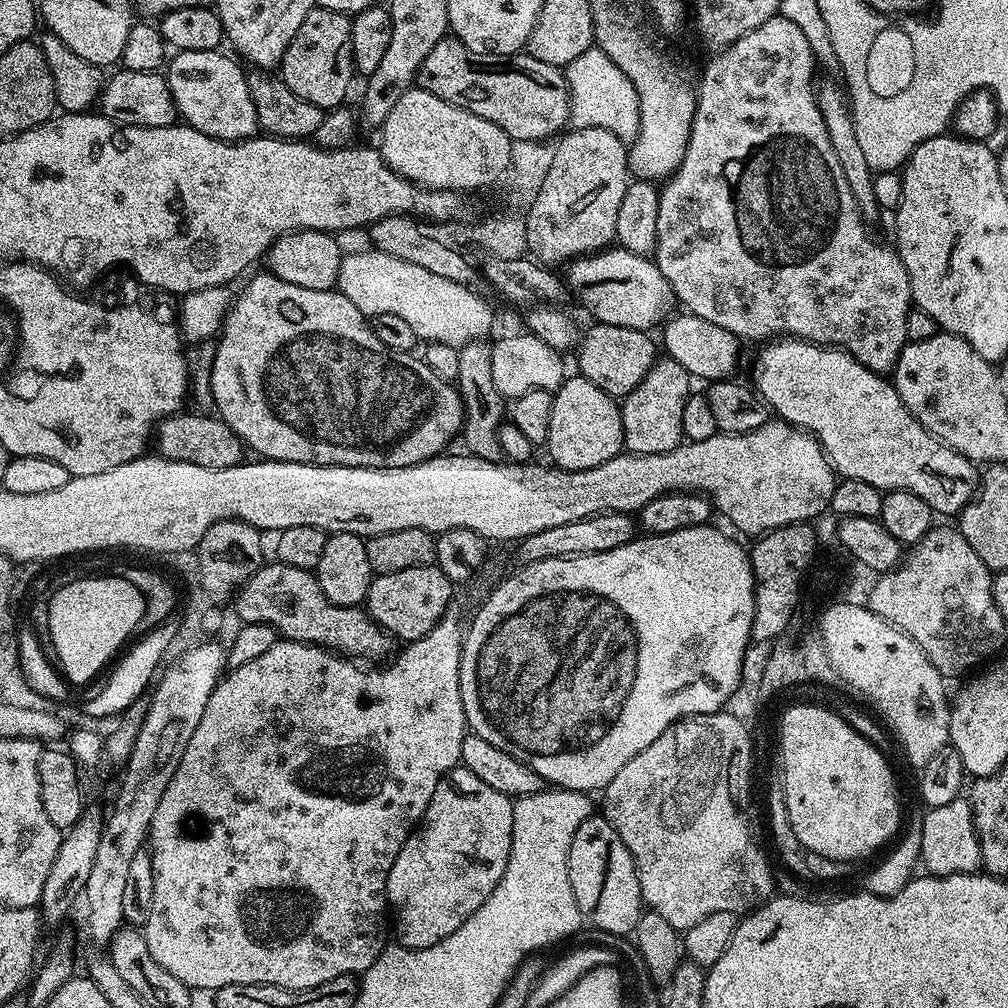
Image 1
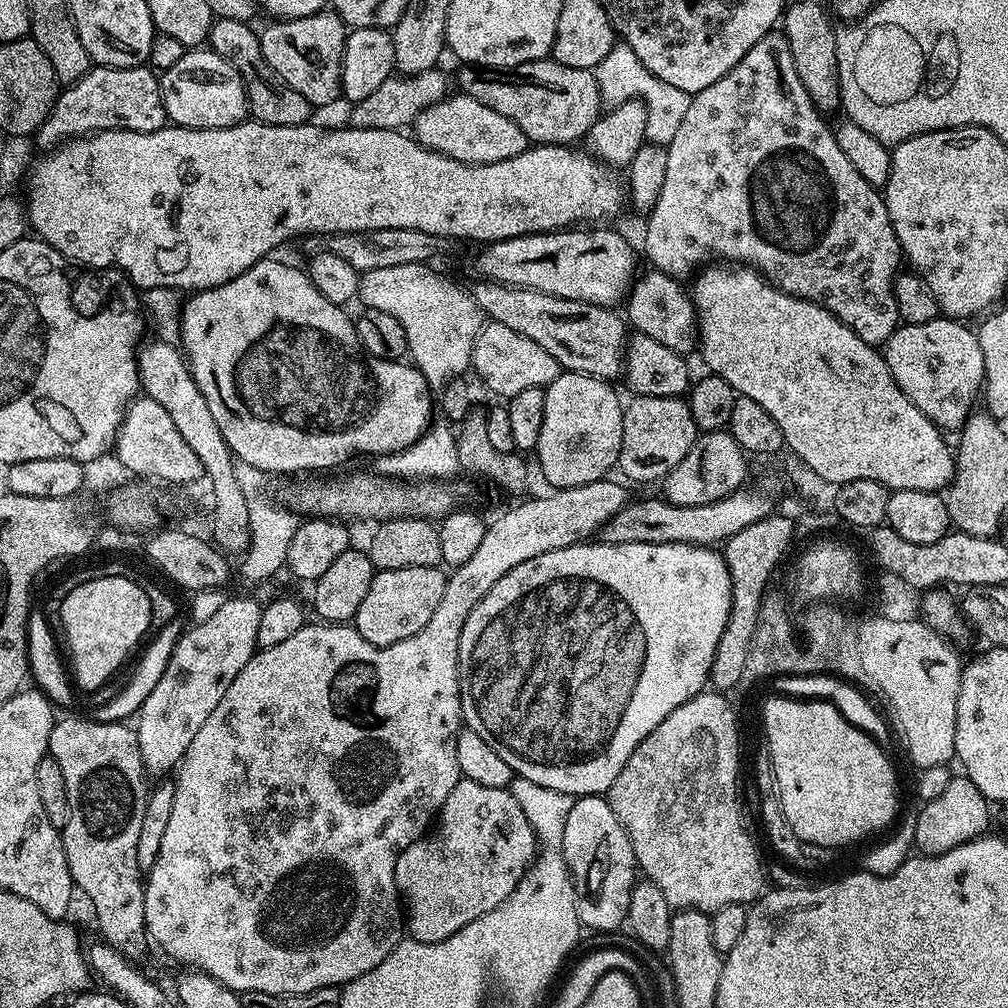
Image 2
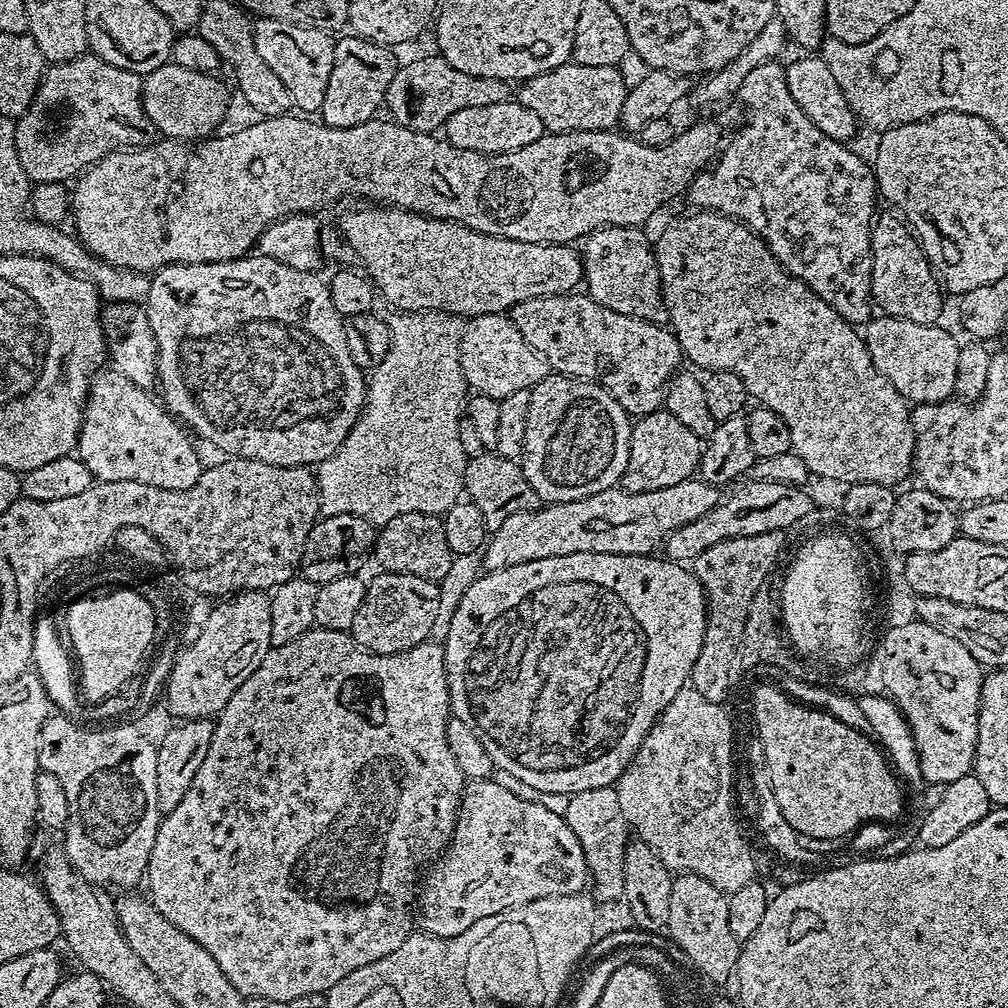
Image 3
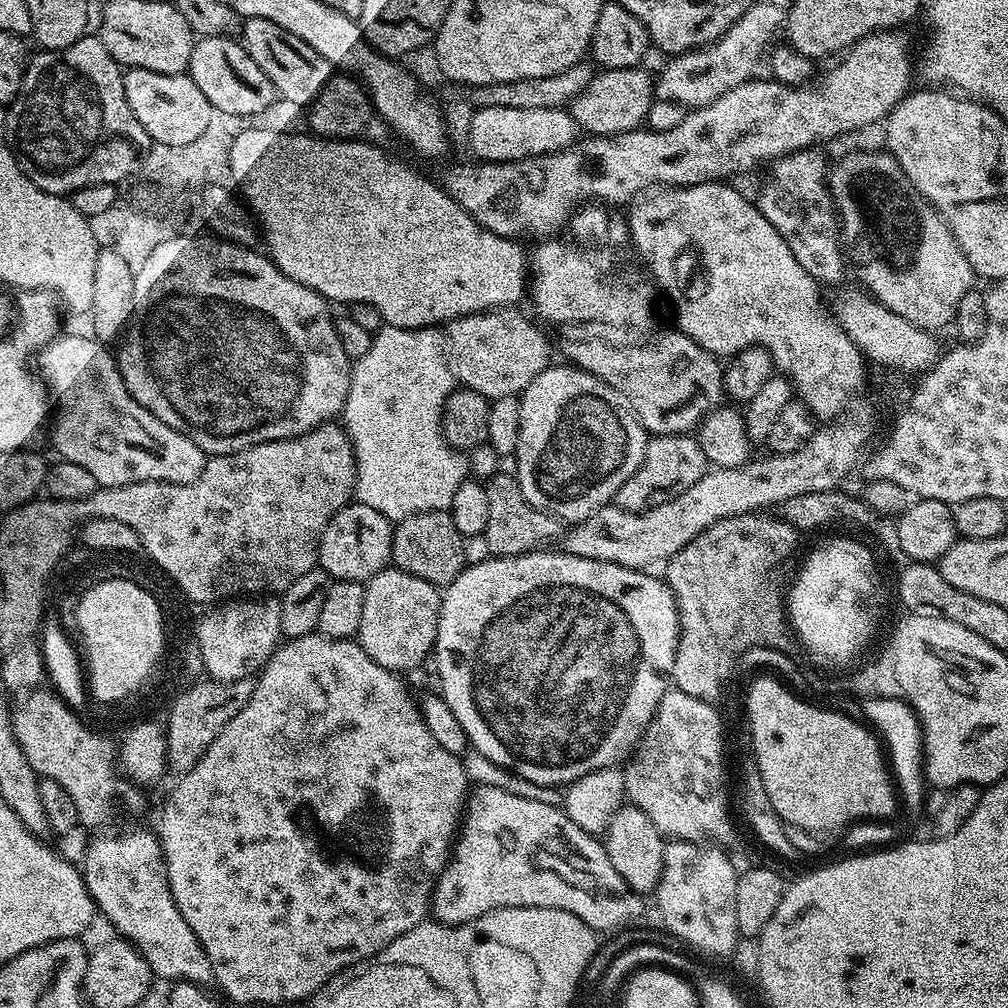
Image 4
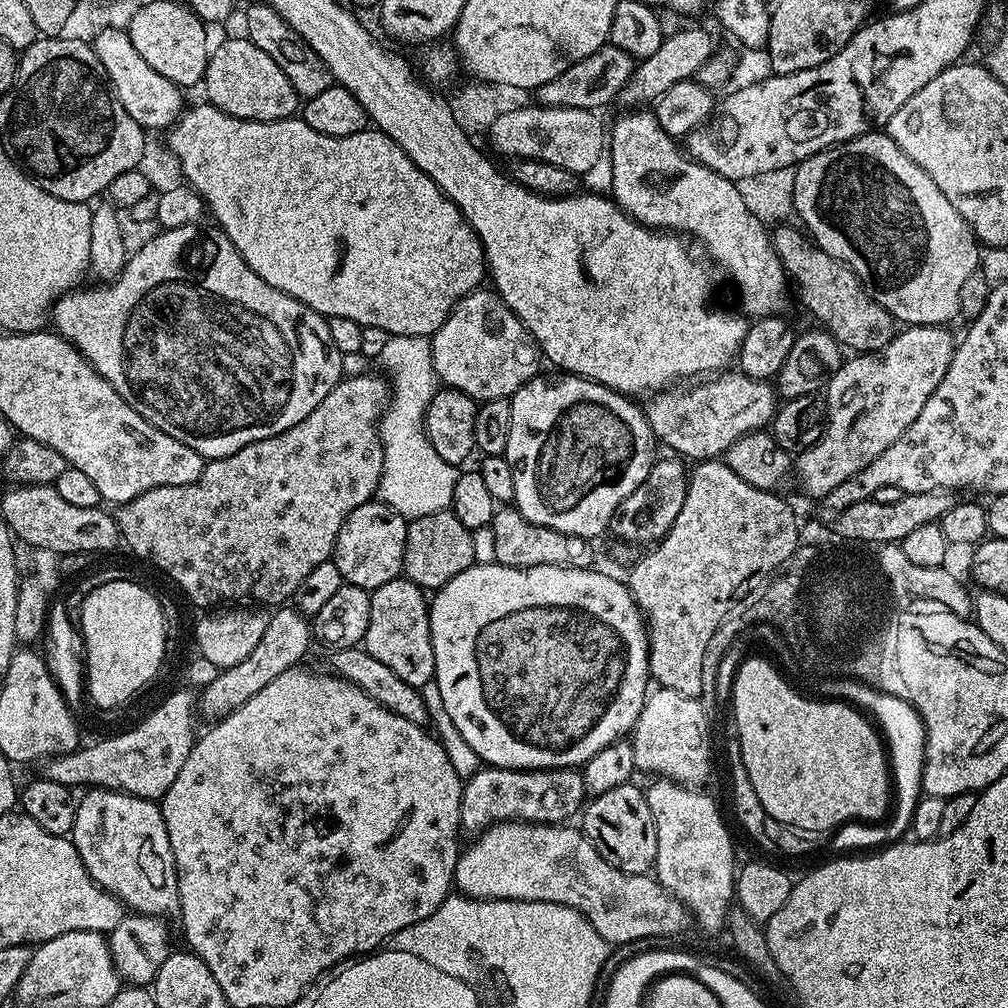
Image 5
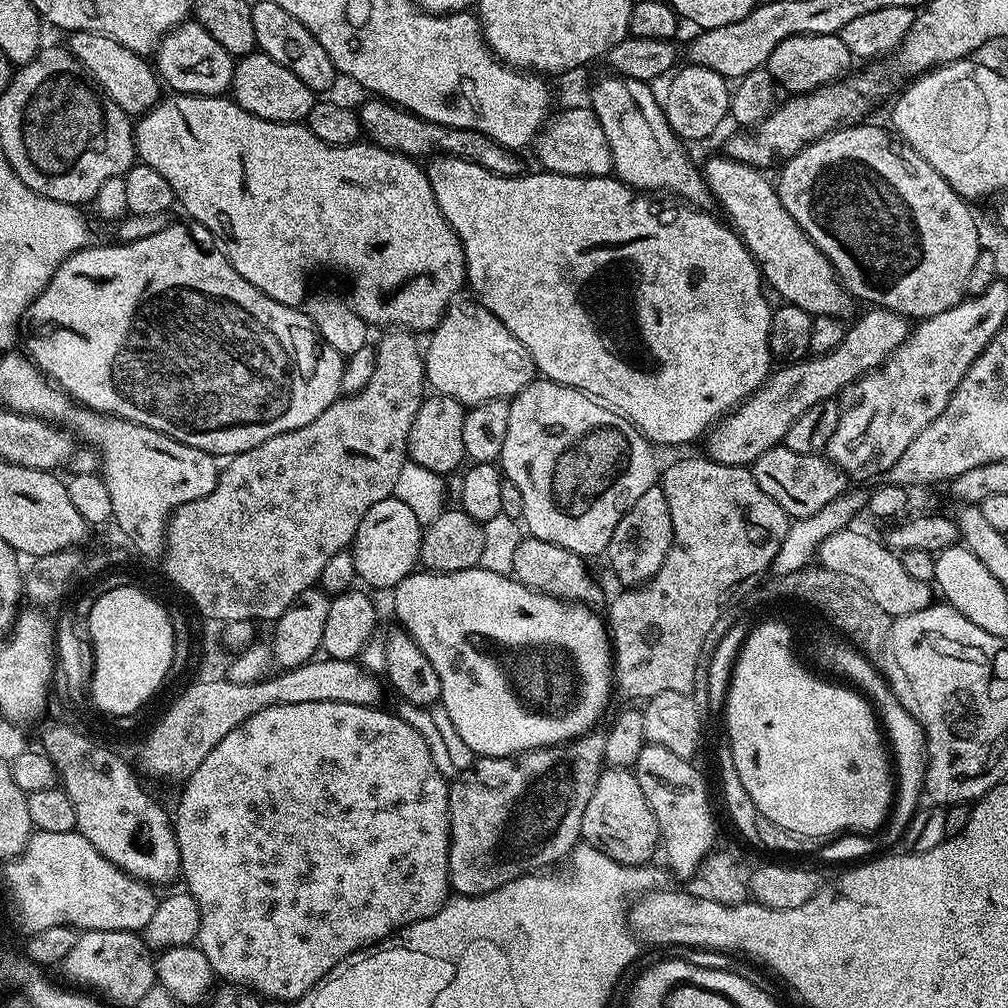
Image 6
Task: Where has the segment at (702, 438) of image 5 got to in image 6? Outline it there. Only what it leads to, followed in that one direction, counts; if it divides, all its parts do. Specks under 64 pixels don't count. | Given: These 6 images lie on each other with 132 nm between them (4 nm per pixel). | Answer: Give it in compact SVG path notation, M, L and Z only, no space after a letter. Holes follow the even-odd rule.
M872 306L867 311L865 316L858 317L850 324L834 351L785 363L785 368L777 367L755 394L729 412L707 433L707 459L715 464L750 466L766 450L777 447L783 441L786 430L790 430L790 422L794 422L798 414L824 400L839 397L865 374L881 368L896 353L898 346L904 344L904 339L910 334L910 324L899 312L892 312L888 308Z

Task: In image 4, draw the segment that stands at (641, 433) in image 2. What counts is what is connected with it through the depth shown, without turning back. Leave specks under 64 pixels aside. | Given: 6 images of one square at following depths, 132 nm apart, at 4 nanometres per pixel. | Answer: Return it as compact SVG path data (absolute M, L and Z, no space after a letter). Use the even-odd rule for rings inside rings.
M670 434L669 436L652 436L648 449L644 452L644 462L638 470L616 491L616 507L627 512L645 512L654 506L662 506L670 498L678 498L682 490L690 490L698 478L709 471L710 465L702 446L695 435Z

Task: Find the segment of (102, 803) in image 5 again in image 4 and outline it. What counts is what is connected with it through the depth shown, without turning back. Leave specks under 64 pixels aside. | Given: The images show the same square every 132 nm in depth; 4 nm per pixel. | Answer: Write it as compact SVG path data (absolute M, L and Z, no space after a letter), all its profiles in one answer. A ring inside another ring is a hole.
M136 828L133 832L124 832L121 836L108 836L112 834L100 834L97 840L88 844L84 852L84 864L82 863L82 875L86 890L96 903L99 915L105 916L123 939L129 940L131 944L146 958L153 977L160 976L167 982L187 982L208 986L213 983L212 963L202 950L194 930L186 926L186 918L178 910L174 898L170 894L168 875L166 874L166 862L164 851L160 845L160 837L155 831L147 832L144 828Z

